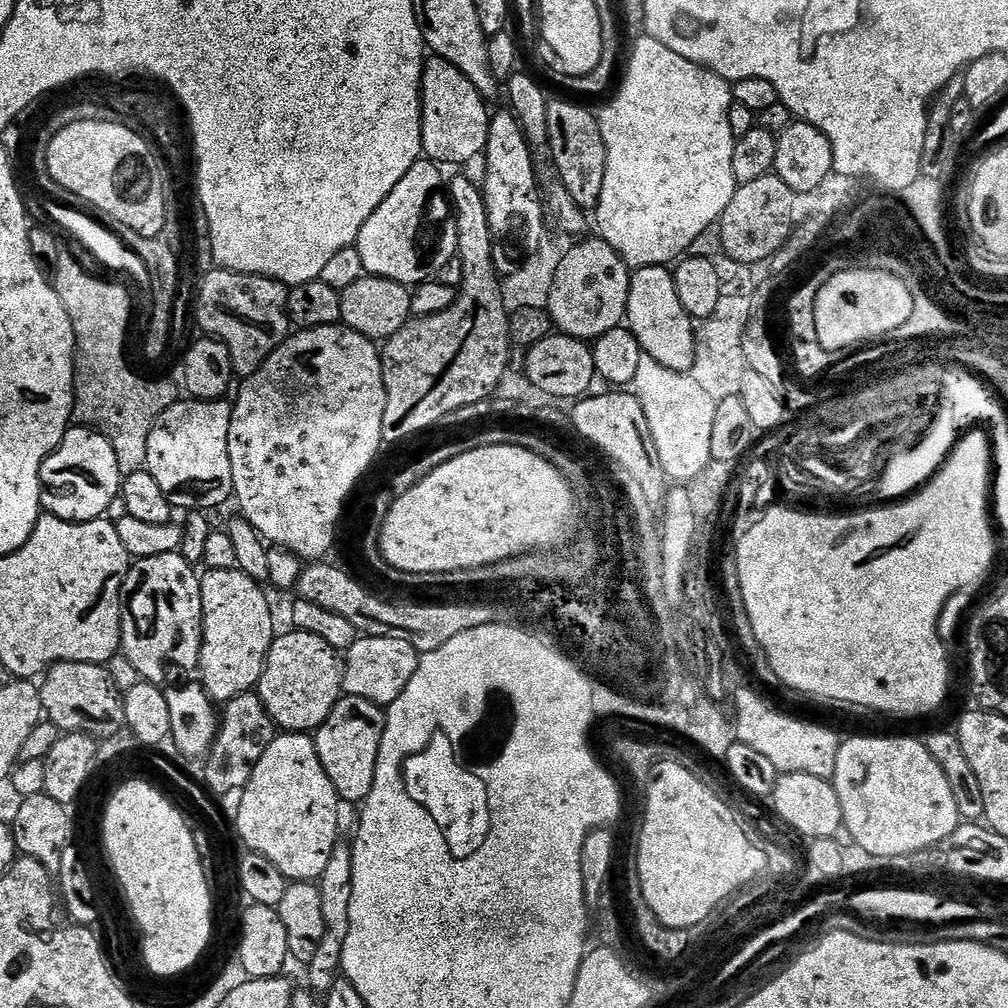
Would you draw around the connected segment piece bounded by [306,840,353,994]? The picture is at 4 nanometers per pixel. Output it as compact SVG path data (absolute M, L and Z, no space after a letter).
M344 840L337 841L331 852L329 865L320 875L318 881L321 893L322 918L325 919L326 931L322 941L318 944L311 962L306 965L308 972L309 989L316 994L326 994L340 970L342 946L345 945L346 935L349 934L350 894L353 893L353 858L351 845Z

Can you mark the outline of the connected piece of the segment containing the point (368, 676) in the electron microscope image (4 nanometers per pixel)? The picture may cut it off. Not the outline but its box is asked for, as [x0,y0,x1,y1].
[342,635,421,706]

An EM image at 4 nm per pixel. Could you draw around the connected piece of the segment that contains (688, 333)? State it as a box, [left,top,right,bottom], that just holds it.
[626,266,698,373]

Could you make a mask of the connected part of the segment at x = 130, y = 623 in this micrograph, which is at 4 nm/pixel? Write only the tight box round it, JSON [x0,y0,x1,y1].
[120,552,204,685]

